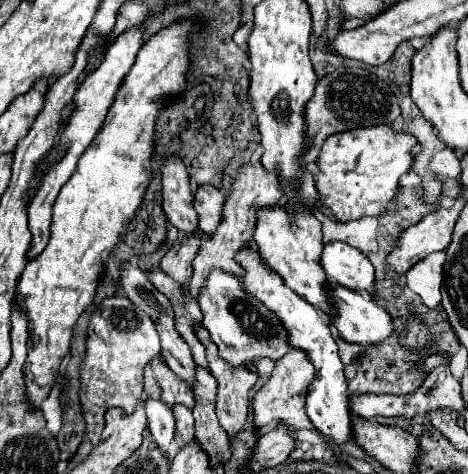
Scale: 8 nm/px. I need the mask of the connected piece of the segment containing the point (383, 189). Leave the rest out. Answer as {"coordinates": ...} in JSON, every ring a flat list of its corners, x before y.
{"coordinates":[[368,126,368,128,356,128,356,130,332,134,332,138,324,142,322,152,318,156,316,188,320,192,322,204,338,222,352,222,364,216,380,216,386,210,386,206,394,200,400,188,400,176,412,170,412,162,414,162,412,148,416,144,418,140,412,134,394,132,392,126]]}

